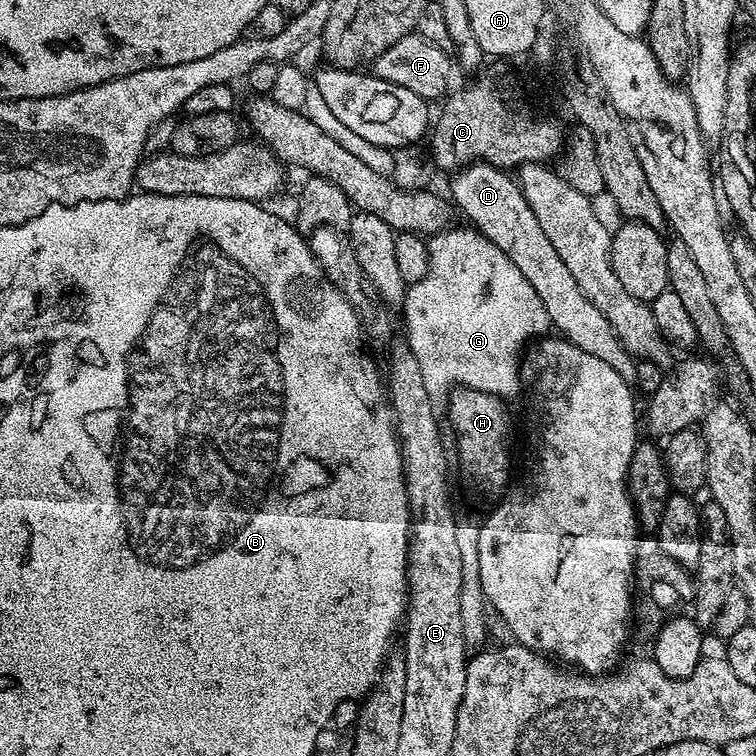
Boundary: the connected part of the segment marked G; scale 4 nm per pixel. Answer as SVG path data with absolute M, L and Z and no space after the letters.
M449 226L427 241L426 274L405 291L402 301L404 324L408 327L406 339L414 350L414 358L418 358L429 396L439 397L439 392L452 384L509 398L522 385L520 351L527 340L535 341L547 333L544 331L549 331L548 315L534 286L522 278L522 270L518 270L518 266L514 266L514 262L510 262L510 258L481 232L471 226L463 227Z

